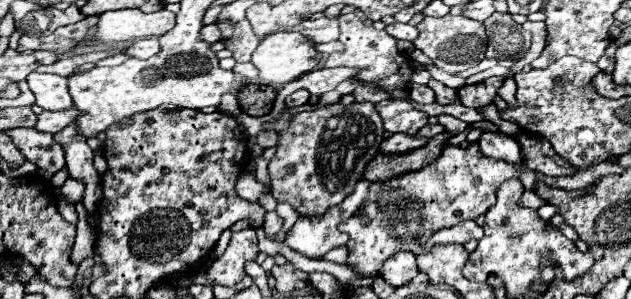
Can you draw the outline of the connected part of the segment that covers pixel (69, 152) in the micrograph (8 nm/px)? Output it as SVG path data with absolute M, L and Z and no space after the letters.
M69 124L61 132L55 134L55 142L59 142L65 150L67 158L67 170L69 176L85 184L85 194L83 194L83 204L89 214L97 210L99 200L103 198L101 190L101 180L97 170L93 168L93 150L87 146L87 140L77 134L75 124Z

